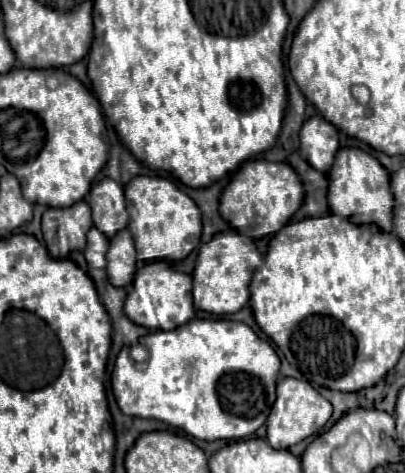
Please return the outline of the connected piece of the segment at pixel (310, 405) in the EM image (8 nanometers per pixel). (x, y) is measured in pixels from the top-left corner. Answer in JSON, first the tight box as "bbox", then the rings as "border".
{"bbox":[267,377,331,449],"border":[[[281,377],[277,381],[277,399],[267,417],[267,441],[275,449],[287,449],[305,437],[315,435],[331,417],[331,403],[319,395],[307,381]]]}

